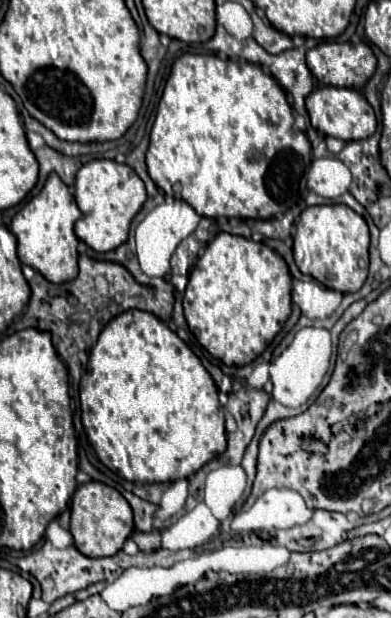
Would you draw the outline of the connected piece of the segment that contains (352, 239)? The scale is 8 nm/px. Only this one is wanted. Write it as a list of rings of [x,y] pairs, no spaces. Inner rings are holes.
[[[316,205],[300,215],[294,239],[294,261],[304,275],[312,275],[328,289],[340,293],[358,291],[368,275],[370,233],[366,221],[348,205]]]

